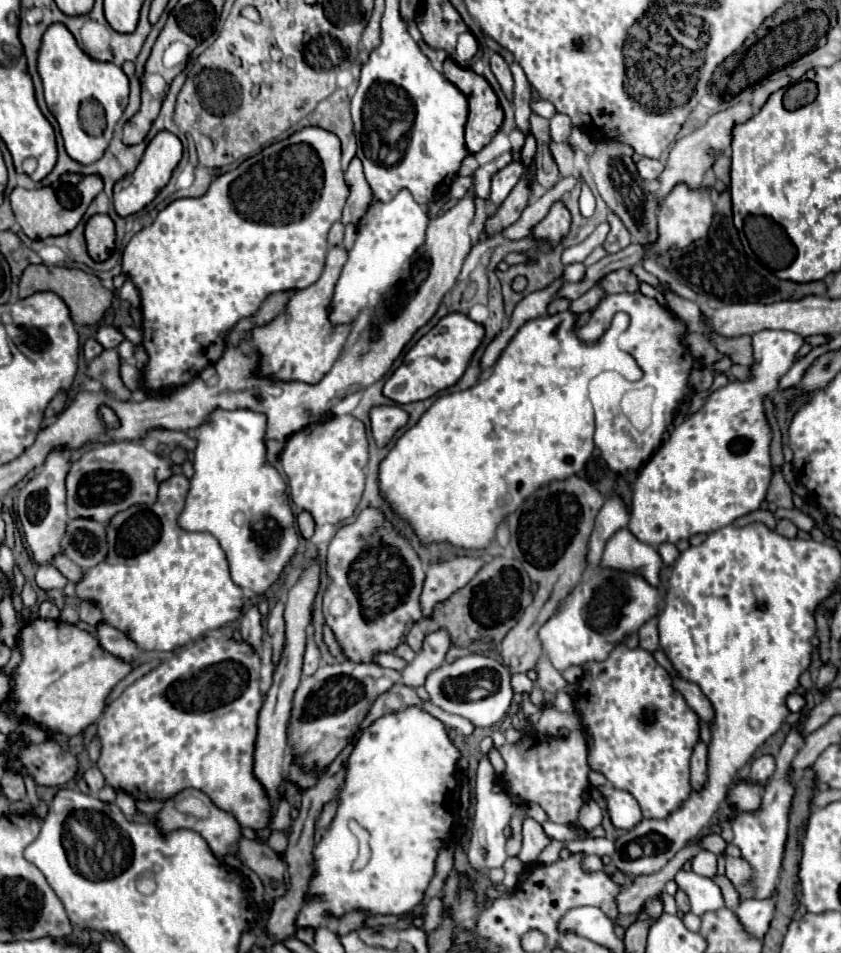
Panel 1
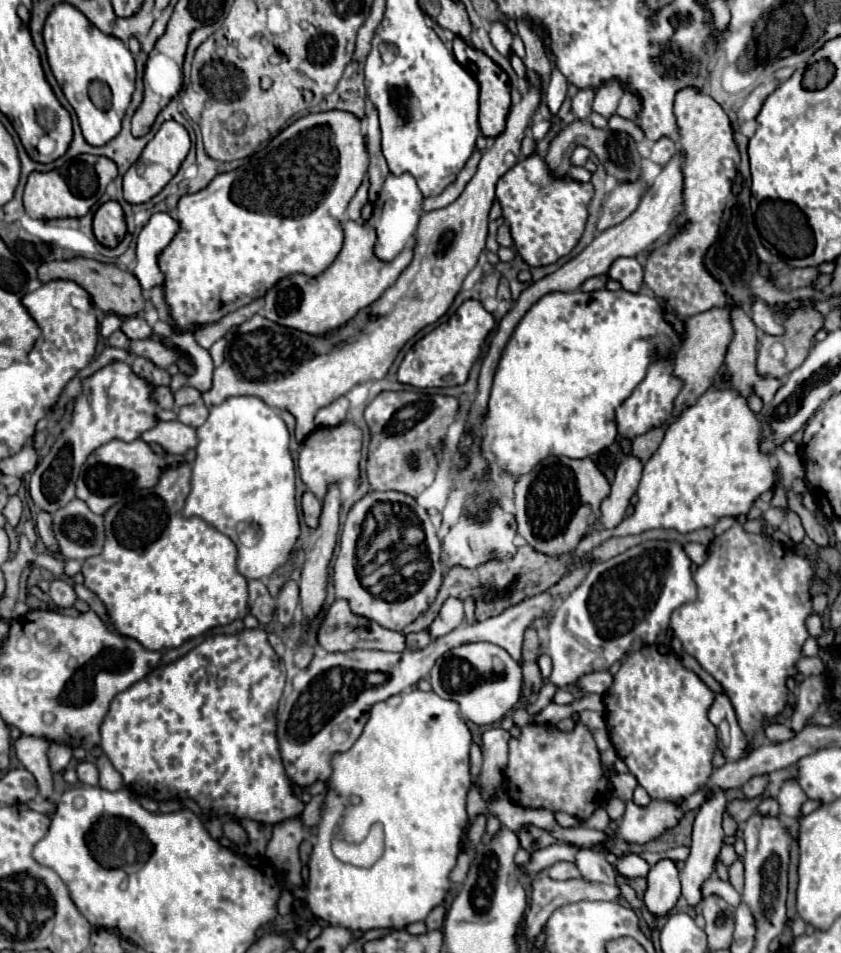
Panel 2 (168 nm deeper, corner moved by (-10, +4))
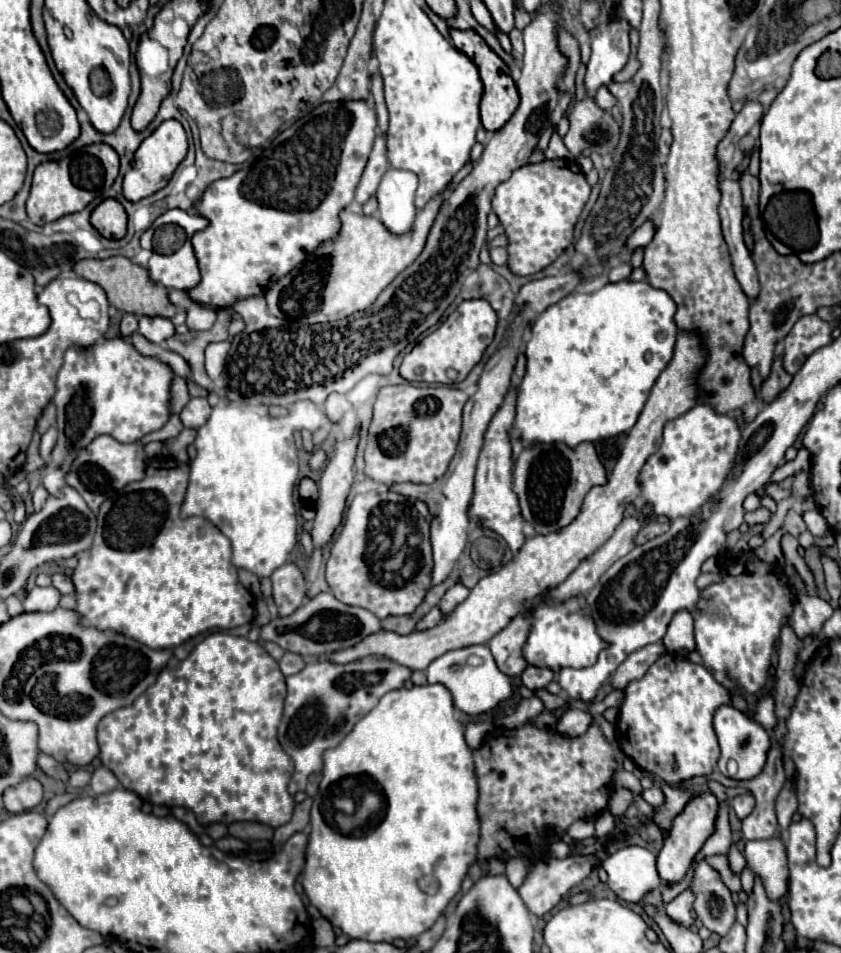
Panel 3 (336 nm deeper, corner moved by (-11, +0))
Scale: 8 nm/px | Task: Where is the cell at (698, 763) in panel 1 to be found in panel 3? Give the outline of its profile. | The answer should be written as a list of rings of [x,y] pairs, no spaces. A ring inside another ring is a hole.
[[[685,889],[679,897],[675,897],[671,903],[667,903],[665,913],[669,915],[671,921],[683,925],[683,927],[691,927],[695,923],[695,911],[693,911],[693,893],[691,889]]]

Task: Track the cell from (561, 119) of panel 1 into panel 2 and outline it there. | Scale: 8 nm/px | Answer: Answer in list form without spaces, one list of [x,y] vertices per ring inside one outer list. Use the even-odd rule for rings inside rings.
[[[584,89],[584,91],[576,93],[576,97],[572,99],[572,113],[576,119],[580,119],[580,121],[588,119],[588,115],[592,113],[592,99],[594,99],[592,89]]]

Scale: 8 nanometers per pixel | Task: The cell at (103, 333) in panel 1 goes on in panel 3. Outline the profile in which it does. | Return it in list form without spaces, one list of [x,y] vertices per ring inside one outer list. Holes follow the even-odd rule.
[[[139,317],[139,333],[143,333],[151,343],[165,343],[169,337],[175,335],[175,325],[171,319],[165,317]]]

